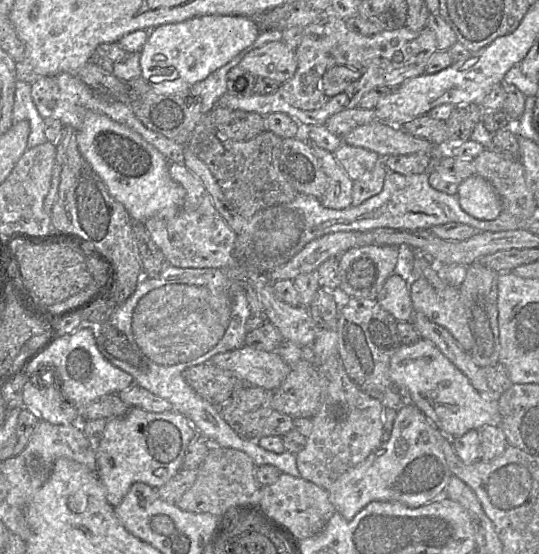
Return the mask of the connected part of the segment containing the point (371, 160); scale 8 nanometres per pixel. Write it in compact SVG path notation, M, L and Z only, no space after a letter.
M343 144L333 154L354 182L369 174L382 159L373 151L347 144Z

